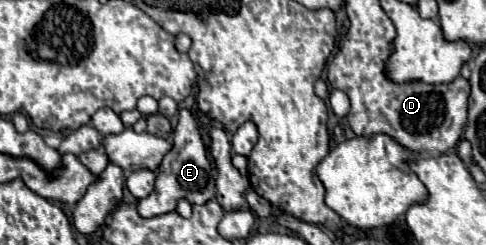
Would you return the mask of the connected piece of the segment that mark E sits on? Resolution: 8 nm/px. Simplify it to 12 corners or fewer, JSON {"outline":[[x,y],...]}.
{"outline":[[179,110],[173,148],[155,190],[137,204],[143,218],[173,212],[181,198],[215,198],[217,172],[195,116]]}

